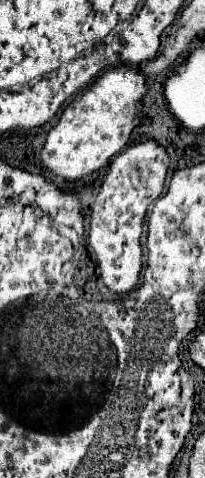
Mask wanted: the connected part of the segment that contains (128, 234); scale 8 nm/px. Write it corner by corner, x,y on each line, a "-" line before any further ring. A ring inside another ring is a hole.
156,140
128,146
114,158
104,184
92,204
90,246
98,260
98,276
116,294
128,294
138,282
142,270
142,220
148,206
164,190
168,166
170,158
164,146
160,146

